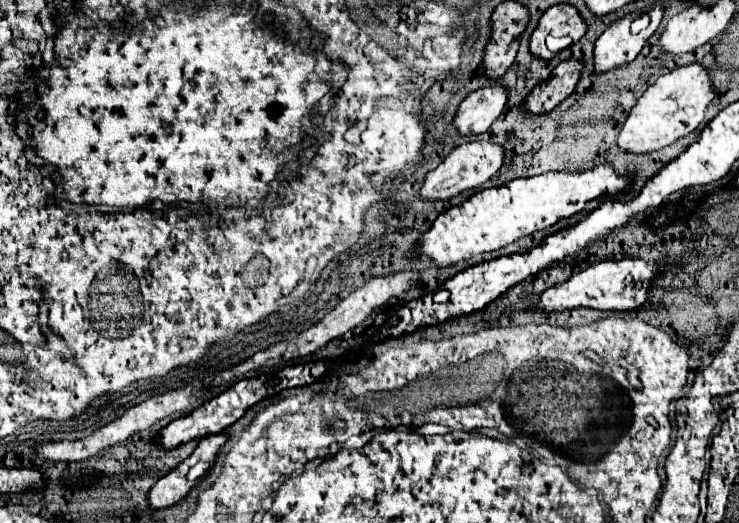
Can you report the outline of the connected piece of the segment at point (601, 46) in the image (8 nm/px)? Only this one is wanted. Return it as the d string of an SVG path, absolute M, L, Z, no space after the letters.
M653 8L649 26L645 30L641 30L639 34L631 34L629 26L637 16L639 16L639 12L633 12L617 22L613 22L597 38L595 48L593 48L593 74L603 74L603 72L609 72L613 68L633 62L635 56L641 52L643 44L647 42L647 38L657 30L661 16L663 16L663 8Z

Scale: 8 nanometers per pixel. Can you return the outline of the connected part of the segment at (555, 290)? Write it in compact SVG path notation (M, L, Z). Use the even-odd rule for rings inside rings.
M603 260L597 262L593 266L589 266L587 270L573 274L567 282L555 284L551 288L547 288L545 292L539 294L539 302L537 302L537 312L565 312L565 310L573 310L579 306L587 306L587 308L597 308L597 310L633 310L639 308L645 300L647 300L647 290L649 290L649 282L653 280L653 276L657 276L661 264L653 264L653 262L643 262L643 260Z

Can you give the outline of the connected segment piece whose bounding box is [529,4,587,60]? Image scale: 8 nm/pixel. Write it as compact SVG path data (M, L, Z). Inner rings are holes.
M565 4L551 6L549 10L543 12L537 28L533 30L529 38L529 52L535 58L551 60L553 54L545 46L547 36L571 36L573 42L577 42L585 34L585 30L587 26L581 20L579 12L573 10L573 6L565 6Z

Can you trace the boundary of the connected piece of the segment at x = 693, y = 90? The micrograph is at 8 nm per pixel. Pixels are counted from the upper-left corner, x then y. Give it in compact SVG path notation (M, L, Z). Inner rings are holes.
M689 64L675 68L657 78L657 82L651 84L645 90L645 94L637 100L637 104L631 108L617 136L617 146L623 152L631 154L657 152L673 144L677 138L693 132L705 120L705 108L711 100L713 100L713 86L703 66Z

